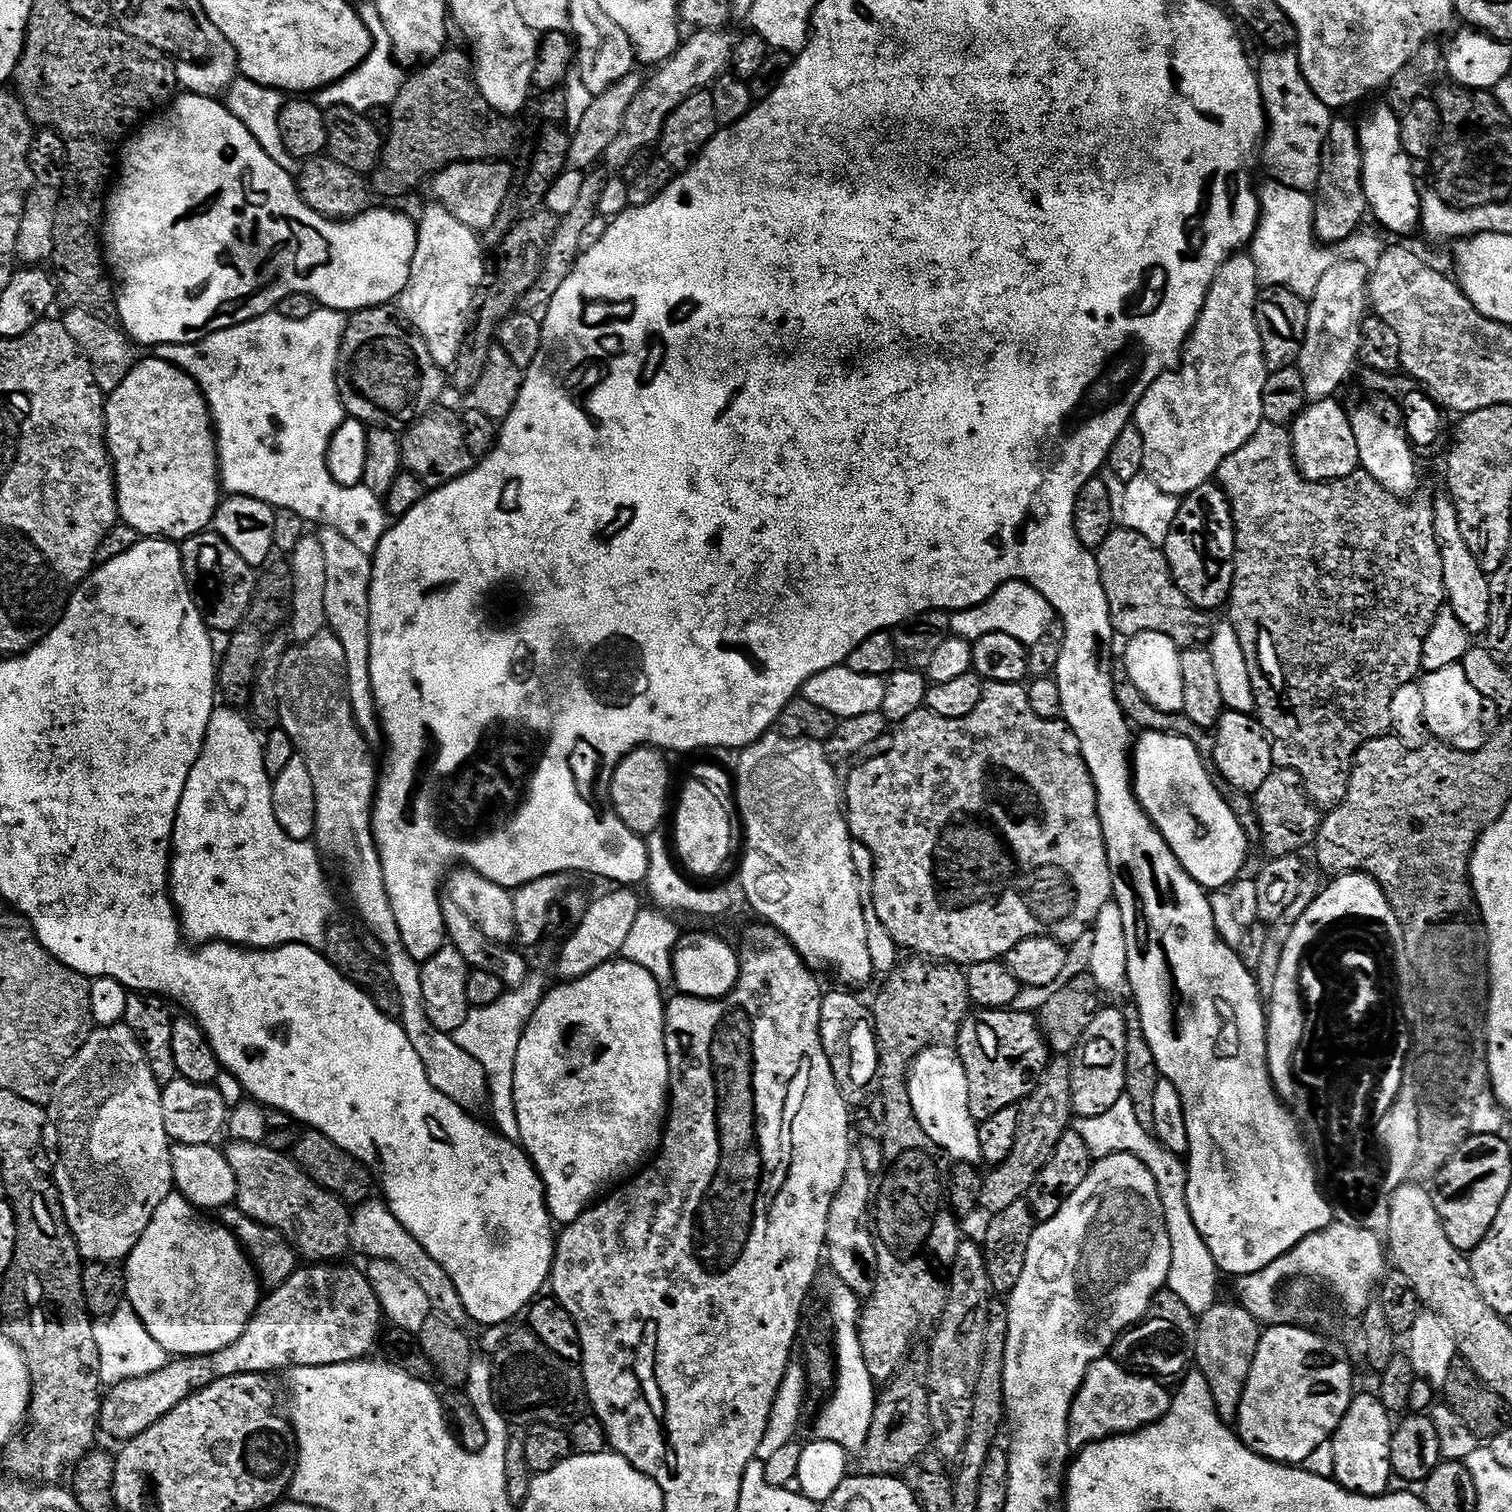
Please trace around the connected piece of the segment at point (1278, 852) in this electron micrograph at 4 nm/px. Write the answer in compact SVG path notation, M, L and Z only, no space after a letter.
M1276 768L1254 793L1254 799L1265 857L1290 856L1315 841L1316 833L1320 831L1322 812L1308 799L1300 773L1289 768Z

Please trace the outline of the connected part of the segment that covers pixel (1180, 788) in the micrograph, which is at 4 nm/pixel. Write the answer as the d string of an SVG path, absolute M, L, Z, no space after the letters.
M1145 731L1145 732L1144 732L1144 733L1143 733L1143 735L1141 735L1141 736L1144 736L1144 737L1142 737L1142 738L1141 738L1141 740L1140 740L1140 737L1139 737L1139 739L1137 739L1137 740L1136 740L1136 741L1135 741L1135 744L1134 744L1134 755L1133 755L1133 756L1132 756L1132 757L1131 757L1131 761L1132 761L1132 774L1133 774L1133 777L1134 777L1134 791L1135 791L1135 793L1136 793L1136 797L1137 797L1137 798L1138 798L1138 802L1139 802L1139 803L1140 803L1140 805L1142 805L1142 807L1143 807L1143 808L1144 808L1144 812L1145 812L1145 813L1146 813L1146 815L1148 815L1148 817L1149 817L1149 818L1150 818L1150 819L1151 819L1151 820L1153 820L1153 821L1154 821L1154 822L1155 822L1155 823L1156 823L1156 829L1158 829L1158 830L1159 830L1159 831L1160 831L1160 833L1161 833L1161 834L1162 834L1162 838L1166 838L1166 842L1167 842L1167 843L1168 843L1168 845L1169 845L1169 846L1170 846L1170 850L1174 850L1174 854L1175 854L1175 855L1176 855L1176 857L1177 857L1177 858L1178 858L1178 862L1179 862L1179 863L1180 863L1180 864L1181 864L1181 866L1182 866L1182 867L1184 867L1184 868L1185 868L1185 870L1187 870L1187 871L1188 871L1188 872L1189 872L1189 874L1191 874L1191 876L1192 876L1192 877L1193 877L1193 878L1194 878L1194 882L1198 882L1198 883L1199 883L1199 884L1200 884L1200 887L1201 887L1201 888L1203 888L1203 889L1205 889L1205 890L1224 890L1224 889L1227 889L1227 888L1228 888L1228 887L1229 887L1229 885L1231 885L1231 884L1232 884L1232 883L1233 883L1233 881L1235 881L1235 880L1236 880L1236 879L1237 879L1237 877L1239 877L1239 876L1240 876L1240 875L1241 875L1241 873L1243 873L1243 872L1240 872L1240 871L1242 871L1242 870L1243 870L1243 868L1244 868L1244 863L1246 863L1246 862L1247 862L1247 860L1248 860L1248 849L1250 849L1250 843L1249 843L1249 840L1248 840L1248 836L1247 836L1247 834L1246 834L1246 832L1245 832L1245 828L1243 828L1243 827L1242 827L1242 826L1240 826L1240 825L1239 825L1239 824L1238 824L1238 820L1237 820L1237 818L1236 818L1236 817L1235 817L1235 816L1234 816L1234 812L1233 812L1233 811L1232 811L1232 809L1231 809L1231 806L1230 806L1230 803L1229 803L1229 801L1228 801L1228 800L1227 800L1227 799L1225 799L1225 800L1224 800L1224 796L1223 796L1223 794L1222 794L1222 793L1220 793L1220 792L1219 792L1219 790L1218 790L1218 789L1216 789L1216 784L1217 784L1217 781L1216 781L1216 780L1215 780L1215 779L1214 779L1214 776L1213 776L1213 773L1212 773L1212 772L1211 772L1211 771L1210 771L1210 768L1209 768L1209 772L1210 772L1210 773L1208 773L1208 768L1207 768L1207 766L1206 766L1206 765L1204 765L1204 764L1207 764L1207 763L1206 763L1206 760L1205 760L1205 757L1203 757L1203 756L1201 756L1201 754L1200 754L1200 751L1198 751L1198 749L1197 749L1197 748L1196 748L1196 747L1195 747L1195 746L1194 746L1194 742L1190 742L1190 741L1189 741L1189 740L1187 740L1187 739L1186 739L1186 738L1182 738L1182 737L1181 737L1181 736L1174 736L1174 735L1172 735L1172 733L1170 733L1170 732L1149 732L1149 731Z

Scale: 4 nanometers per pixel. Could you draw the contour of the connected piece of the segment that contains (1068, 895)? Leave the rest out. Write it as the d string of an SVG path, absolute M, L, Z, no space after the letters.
M988 682L984 686L982 702L978 702L966 718L942 718L922 707L903 720L892 736L893 745L889 753L848 772L848 785L843 785L842 800L846 805L848 829L852 832L853 841L866 846L874 858L870 906L878 914L882 926L890 930L890 938L894 938L896 945L904 950L909 948L912 951L909 953L920 958L967 966L1000 960L1014 949L1016 943L1032 936L1051 936L1065 946L1072 946L1087 934L1096 923L1102 906L1113 899L1112 871L1098 814L1096 787L1080 753L1078 738L1063 719L1040 718L1031 709L1028 688L1023 683Z

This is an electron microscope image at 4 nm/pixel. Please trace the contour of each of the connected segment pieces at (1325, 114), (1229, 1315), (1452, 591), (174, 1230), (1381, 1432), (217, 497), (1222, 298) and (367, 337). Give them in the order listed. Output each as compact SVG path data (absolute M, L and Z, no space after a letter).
M1291 49L1265 51L1258 62L1260 93L1266 115L1266 137L1262 156L1271 179L1300 191L1313 191L1320 177L1321 152L1324 149L1332 110L1312 90L1300 70L1299 55Z
M1218 1302L1199 1317L1199 1332L1196 1335L1195 1363L1199 1371L1210 1382L1216 1397L1216 1405L1225 1411L1235 1411L1240 1404L1240 1397L1250 1378L1254 1366L1254 1354L1258 1354L1262 1325L1246 1310L1243 1304Z
M1442 494L1431 505L1432 529L1436 535L1436 545L1442 558L1442 578L1444 579L1444 594L1447 607L1458 614L1458 622L1468 631L1469 637L1487 633L1490 622L1490 576L1478 566L1474 554L1470 554L1470 548L1462 538L1458 514L1455 506L1447 495Z
M168 1196L162 1206L154 1210L150 1226L146 1226L126 1261L124 1287L127 1303L140 1315L140 1321L154 1342L176 1358L213 1356L218 1350L233 1344L252 1321L262 1299L260 1277L235 1232L204 1216L207 1215L201 1214L184 1196Z
M1357 1393L1353 1397L1350 1410L1330 1441L1333 1477L1336 1482L1348 1492L1361 1496L1385 1495L1394 1476L1390 1456L1394 1432L1395 1423L1391 1409L1373 1393Z
M137 359L124 381L107 393L104 439L108 441L108 455L112 457L112 467L116 470L120 520L141 537L183 542L205 531L215 521L216 509L222 499L216 430L204 392L188 372L165 360Z
M1237 254L1229 258L1216 271L1200 316L1188 334L1178 367L1161 374L1138 402L1134 423L1142 434L1142 442L1146 442L1144 472L1158 482L1166 494L1183 498L1198 490L1198 486L1209 483L1222 462L1241 448L1260 424L1265 423L1263 388L1270 369L1264 360L1262 338L1258 334L1257 295L1256 263L1251 255Z
M395 307L361 308L347 317L336 363L336 385L349 417L367 426L399 429L399 424L407 426L423 416L429 408L439 405L444 384L446 388L445 369L437 366L420 333L401 319Z

